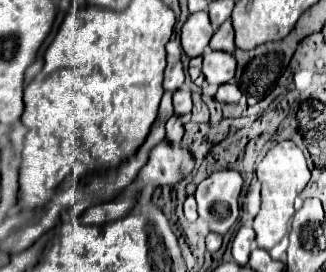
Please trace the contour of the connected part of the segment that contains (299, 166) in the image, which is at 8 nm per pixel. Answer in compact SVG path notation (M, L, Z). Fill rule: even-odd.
M284 140L278 142L258 164L258 180L262 184L262 208L258 216L254 218L254 230L256 230L256 244L264 250L274 248L288 232L288 224L294 216L294 198L304 190L304 186L310 180L310 170L306 164L306 158L302 150L292 142Z

